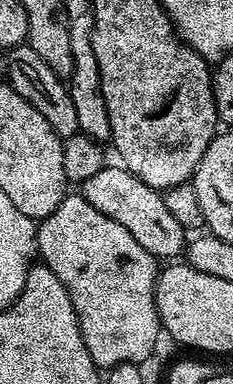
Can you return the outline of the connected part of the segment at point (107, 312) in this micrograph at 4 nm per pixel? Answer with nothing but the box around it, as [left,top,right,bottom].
[37,191,163,367]

